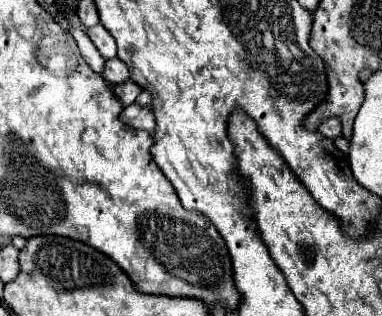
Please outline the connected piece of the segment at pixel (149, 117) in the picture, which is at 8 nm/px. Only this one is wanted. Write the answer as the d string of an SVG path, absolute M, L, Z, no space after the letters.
M132 104L132 106L128 106L128 108L122 110L120 120L122 120L126 126L130 126L130 128L144 130L144 132L148 132L148 134L154 134L154 132L156 132L156 120L154 120L152 108L144 108L144 106Z

